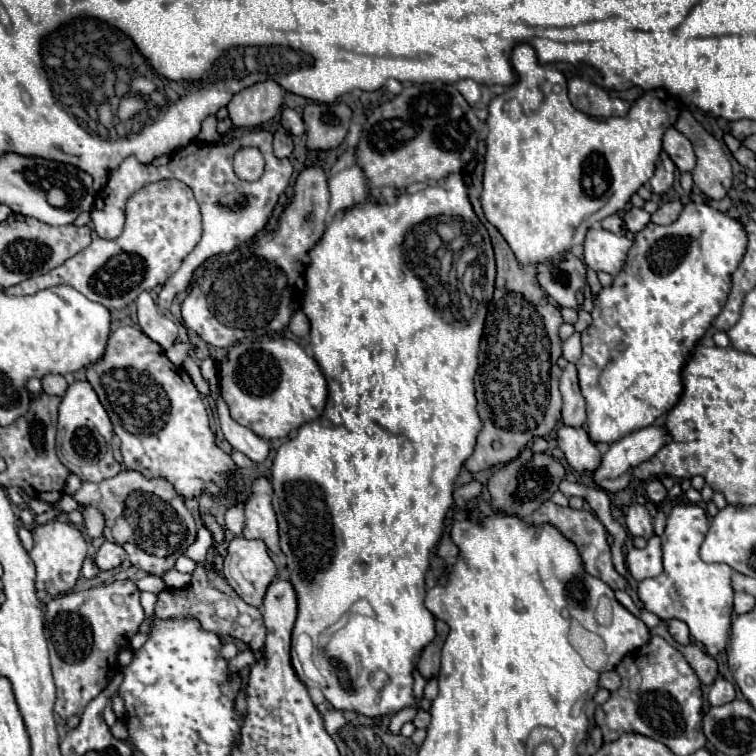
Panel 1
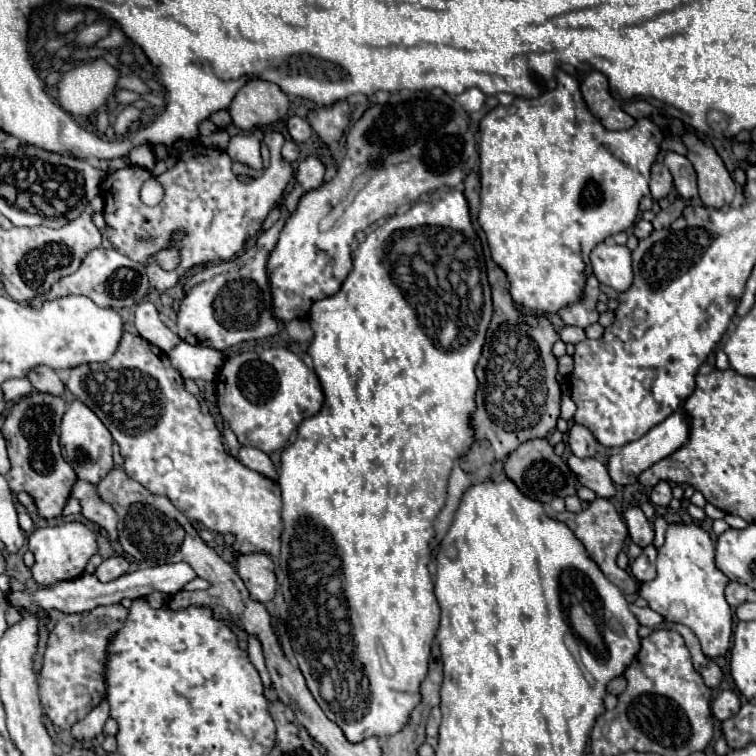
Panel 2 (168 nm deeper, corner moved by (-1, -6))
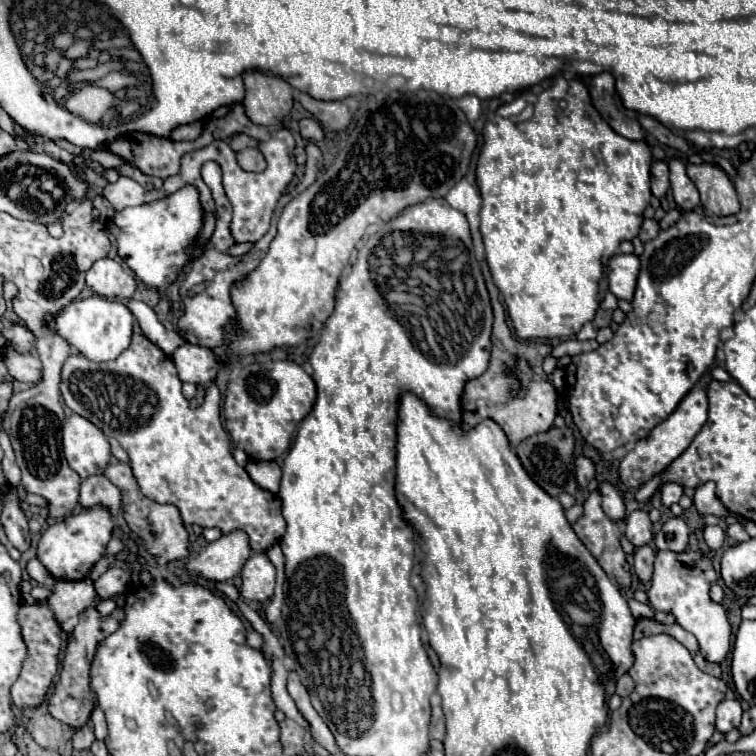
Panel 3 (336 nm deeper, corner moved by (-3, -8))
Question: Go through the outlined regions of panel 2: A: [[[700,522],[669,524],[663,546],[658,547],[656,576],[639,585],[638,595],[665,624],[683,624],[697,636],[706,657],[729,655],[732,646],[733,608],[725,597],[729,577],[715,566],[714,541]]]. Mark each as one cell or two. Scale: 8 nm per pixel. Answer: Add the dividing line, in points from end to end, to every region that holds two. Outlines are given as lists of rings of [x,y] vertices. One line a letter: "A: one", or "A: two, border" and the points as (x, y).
A: one

